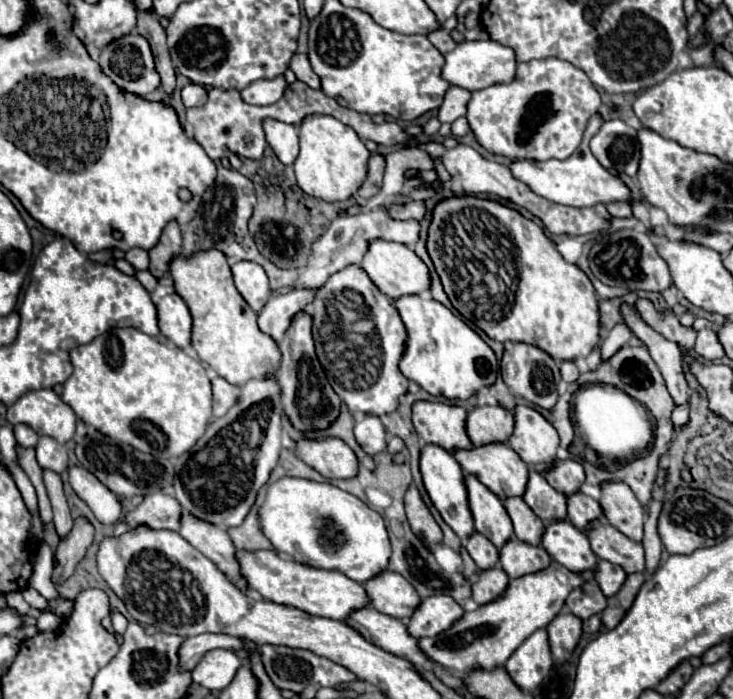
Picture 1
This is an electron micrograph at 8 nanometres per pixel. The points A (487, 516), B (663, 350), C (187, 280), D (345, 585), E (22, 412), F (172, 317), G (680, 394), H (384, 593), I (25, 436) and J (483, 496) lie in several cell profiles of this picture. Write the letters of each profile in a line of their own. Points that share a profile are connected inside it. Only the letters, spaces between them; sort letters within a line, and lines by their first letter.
A J
B G
C
D
E
F
H
I

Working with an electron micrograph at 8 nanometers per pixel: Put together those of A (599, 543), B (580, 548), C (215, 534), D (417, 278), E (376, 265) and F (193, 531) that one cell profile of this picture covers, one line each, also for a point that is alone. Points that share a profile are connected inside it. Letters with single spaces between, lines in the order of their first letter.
A
B
C F
D E

